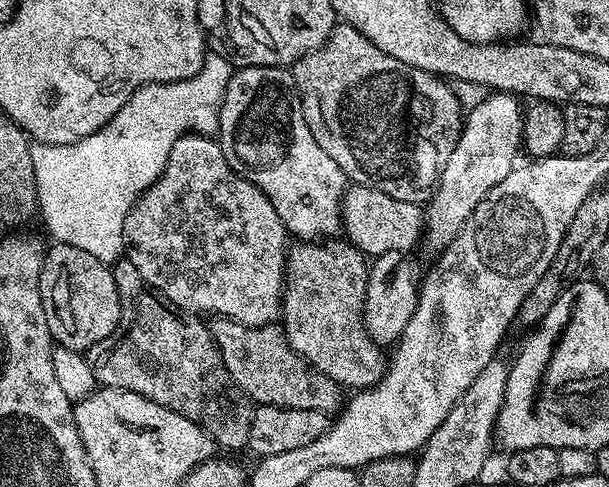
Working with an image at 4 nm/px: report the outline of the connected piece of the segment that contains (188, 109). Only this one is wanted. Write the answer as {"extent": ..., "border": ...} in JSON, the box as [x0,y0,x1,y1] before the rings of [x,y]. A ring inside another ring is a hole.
{"extent":[30,52,234,263],"border":[[[210,52],[200,68],[187,79],[140,85],[119,107],[119,111],[115,111],[110,121],[91,135],[66,145],[30,144],[39,217],[45,220],[45,229],[53,236],[52,240],[58,245],[80,247],[106,263],[118,260],[125,247],[123,223],[138,197],[149,190],[165,170],[173,144],[185,133],[216,134],[221,99],[233,70],[234,66],[226,54],[224,57],[221,53]]]}

